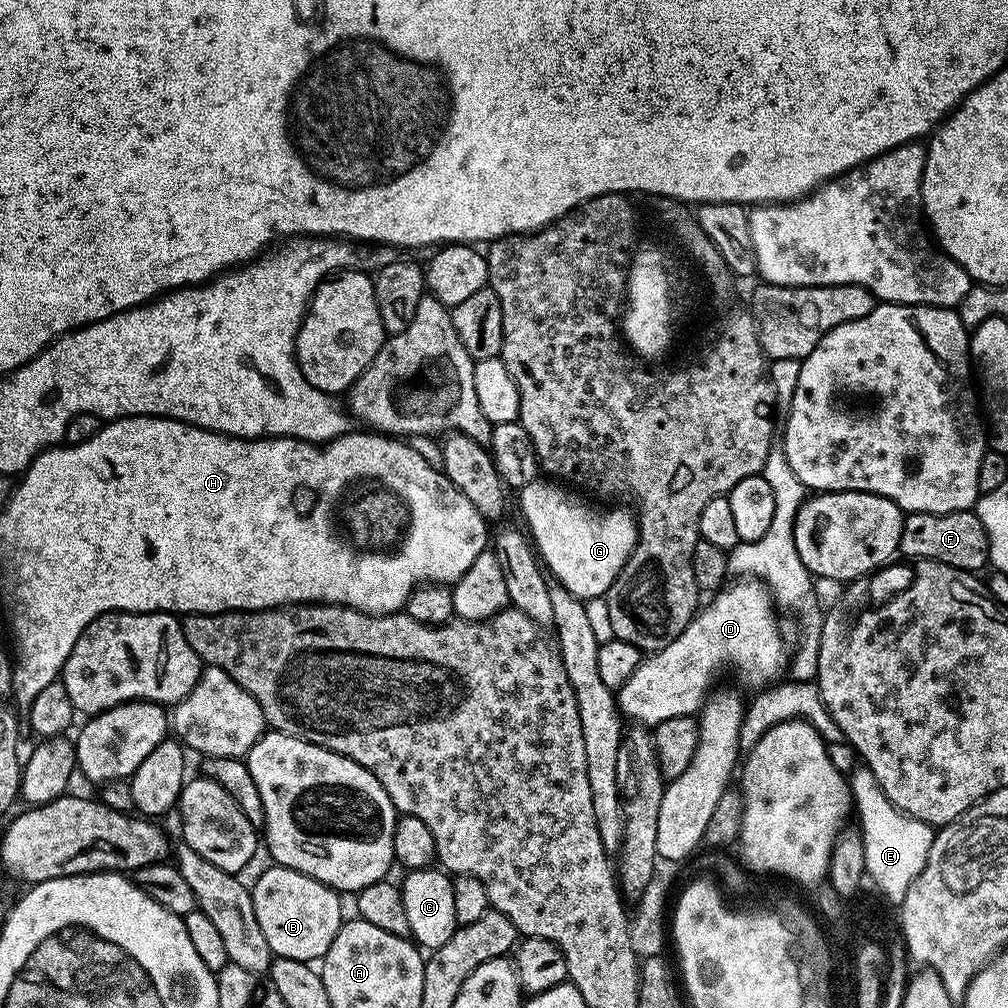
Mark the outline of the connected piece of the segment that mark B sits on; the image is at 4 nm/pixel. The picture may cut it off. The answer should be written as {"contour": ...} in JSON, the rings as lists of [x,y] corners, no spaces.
{"contour":[[[271,866],[251,885],[254,918],[262,926],[266,942],[276,958],[294,958],[305,962],[319,961],[330,950],[330,942],[342,923],[340,900],[336,889],[302,874],[298,870]]]}

